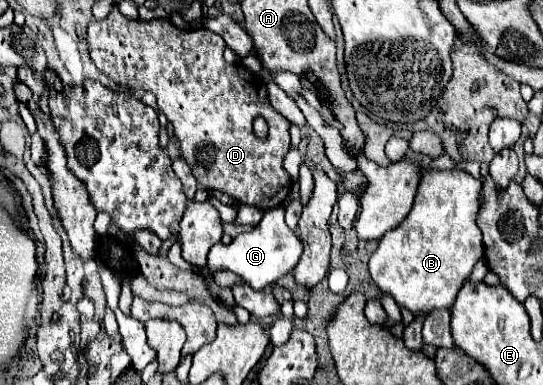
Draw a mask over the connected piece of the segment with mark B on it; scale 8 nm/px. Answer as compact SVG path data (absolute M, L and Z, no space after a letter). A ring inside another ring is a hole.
M433 170L421 176L415 202L407 218L389 230L369 260L369 272L381 294L389 294L401 308L425 316L435 308L451 308L475 262L483 256L481 230L475 224L481 182L465 170Z

